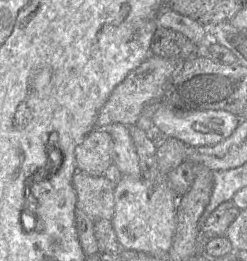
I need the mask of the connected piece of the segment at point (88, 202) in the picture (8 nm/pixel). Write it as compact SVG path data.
M77 170L72 177L77 203L94 222L102 219L112 220L114 216L115 185L104 175L92 176Z

